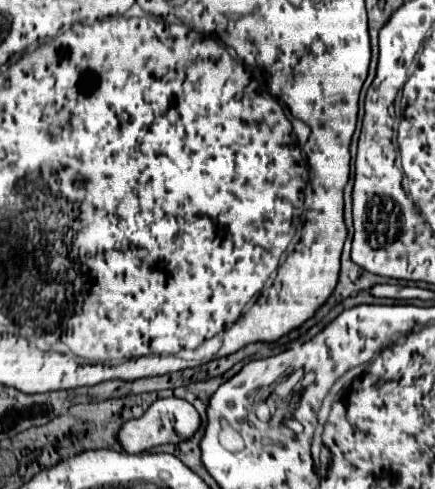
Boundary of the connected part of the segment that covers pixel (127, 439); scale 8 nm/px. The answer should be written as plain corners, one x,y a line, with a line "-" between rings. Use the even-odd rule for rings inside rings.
163,398
163,400
155,400
149,410
141,416
141,418
133,418
133,420
127,420
119,432
117,432
117,440
119,444
123,446
123,450
127,454
143,454
155,446
161,446
161,444
179,444
183,440
189,440
197,428
199,428
199,414
197,410
187,402
187,400
181,400
181,398

